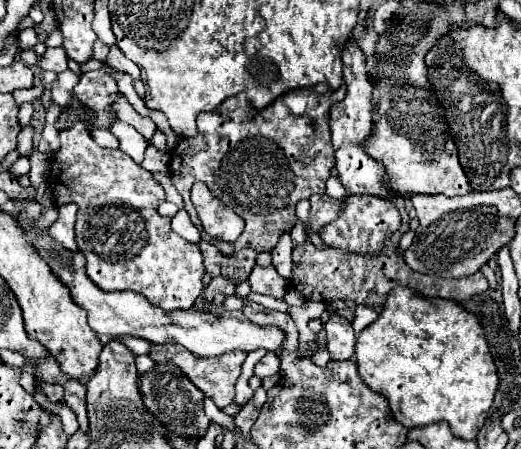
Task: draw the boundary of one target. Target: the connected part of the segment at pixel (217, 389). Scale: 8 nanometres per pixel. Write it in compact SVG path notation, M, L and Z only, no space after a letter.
M167 343L167 345L153 345L151 347L151 353L149 357L157 363L157 361L171 361L173 365L177 365L187 377L189 381L199 387L207 397L211 397L215 401L217 407L227 407L233 397L235 397L235 383L237 383L237 377L241 375L241 363L245 361L247 353L241 353L241 351L231 351L231 353L225 353L225 355L219 355L219 357L207 357L207 359L199 359L195 357L193 353L187 349L181 349L181 345L173 345L173 343Z

